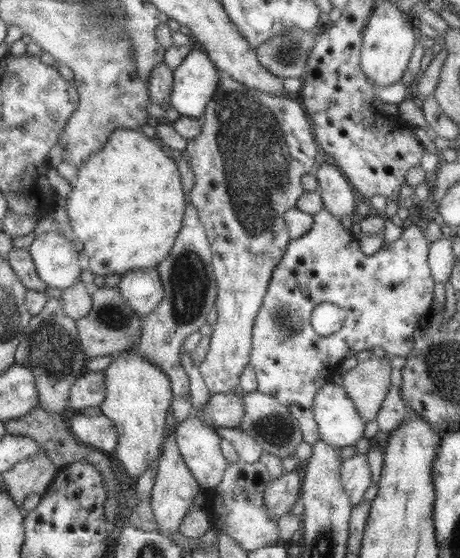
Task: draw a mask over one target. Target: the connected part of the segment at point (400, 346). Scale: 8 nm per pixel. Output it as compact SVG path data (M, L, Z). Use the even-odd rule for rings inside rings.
M323 208L314 216L314 225L301 238L291 239L283 258L273 269L262 307L254 320L250 366L257 377L258 390L276 398L297 419L303 440L313 445L320 439L318 424L313 414L315 395L322 386L332 381L337 366L348 357L361 351L383 348L392 357L407 357L414 346L413 333L417 321L433 303L435 284L428 263L431 242L425 238L423 223L404 228L401 237L393 243L385 243L369 256L360 247L360 241ZM320 302L332 302L345 312L342 327L327 338L315 332L311 324L313 309Z

